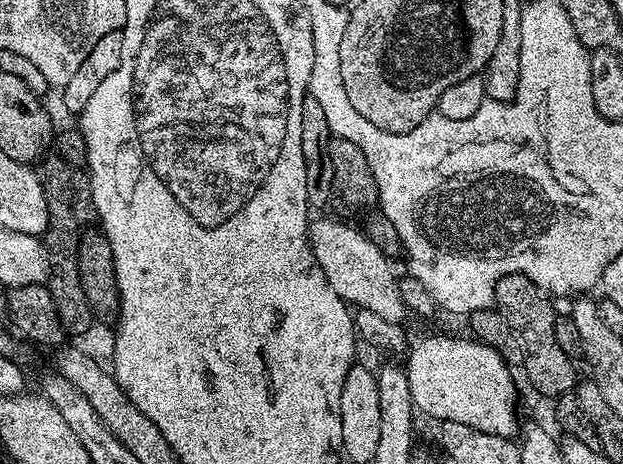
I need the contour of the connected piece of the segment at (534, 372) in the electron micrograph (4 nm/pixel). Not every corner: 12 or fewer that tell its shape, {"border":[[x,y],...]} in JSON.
{"border":[[505,275],[494,308],[521,339],[522,372],[556,399],[577,365],[557,345],[557,309],[528,277]]}

